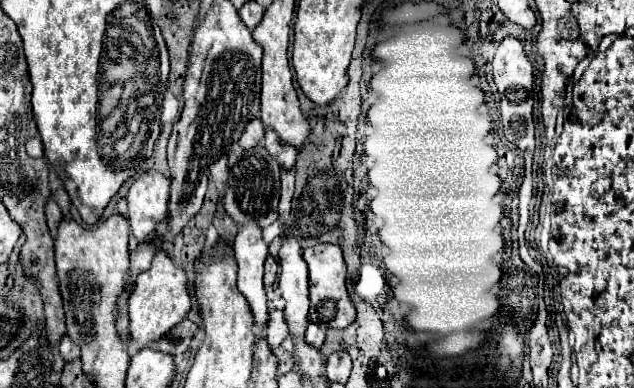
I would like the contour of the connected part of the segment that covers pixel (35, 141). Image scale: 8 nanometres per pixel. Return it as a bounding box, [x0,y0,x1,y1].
[27,136,43,158]

